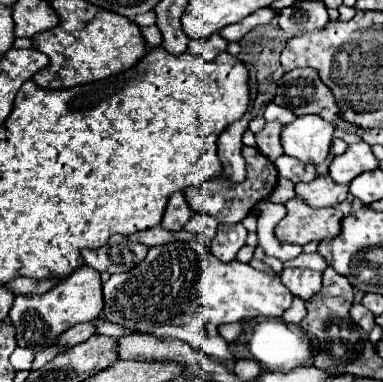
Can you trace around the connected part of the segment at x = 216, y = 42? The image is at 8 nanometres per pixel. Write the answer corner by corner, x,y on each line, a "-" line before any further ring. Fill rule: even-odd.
219,33
211,35
211,39
205,39
205,41
197,41
197,39
189,41
189,51
205,61
213,61
225,49
227,49
227,41

